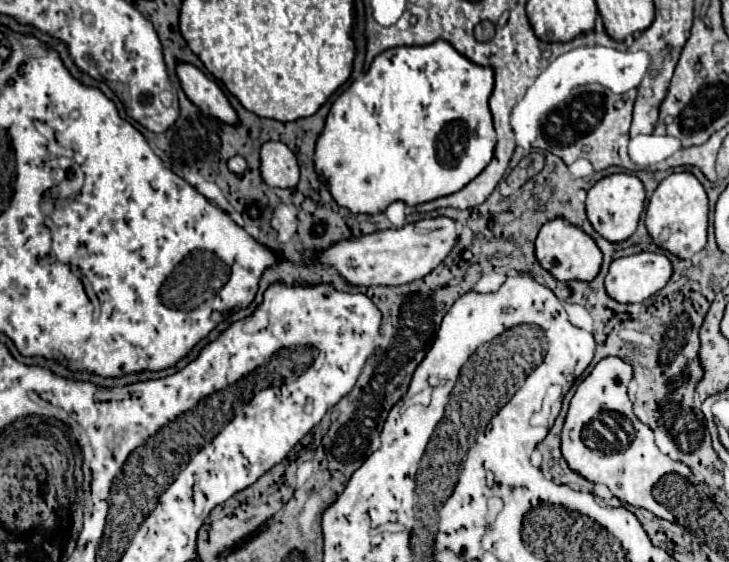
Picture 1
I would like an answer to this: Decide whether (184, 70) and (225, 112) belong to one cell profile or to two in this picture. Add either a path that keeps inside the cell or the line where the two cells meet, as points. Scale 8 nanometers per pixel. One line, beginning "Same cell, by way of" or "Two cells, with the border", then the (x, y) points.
Same cell, by way of (196, 95)

